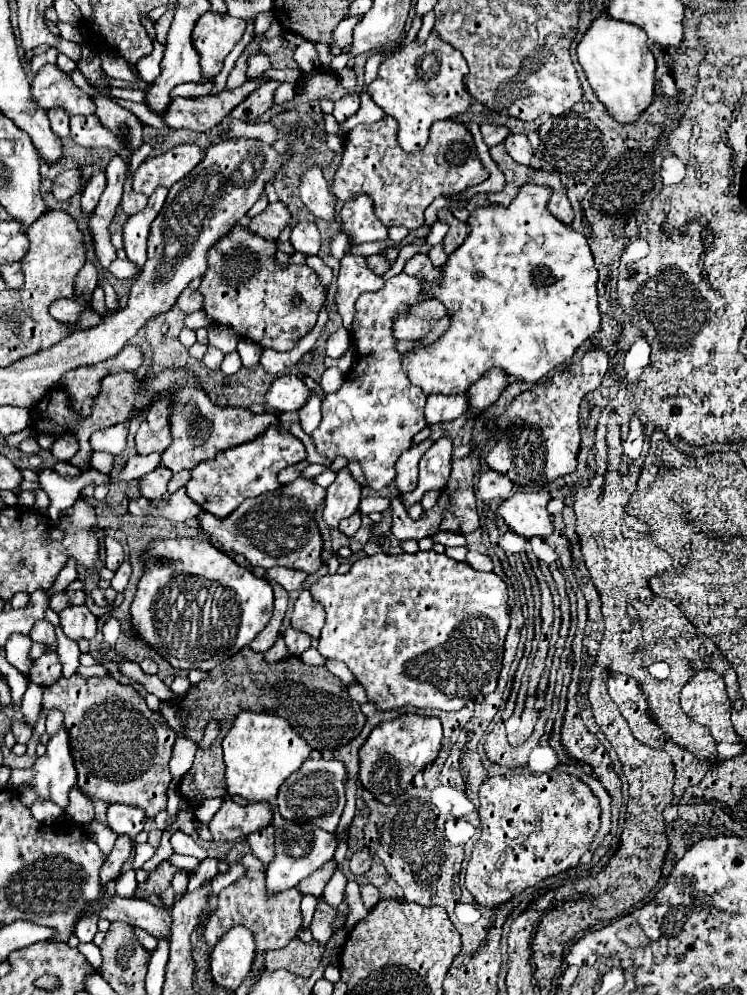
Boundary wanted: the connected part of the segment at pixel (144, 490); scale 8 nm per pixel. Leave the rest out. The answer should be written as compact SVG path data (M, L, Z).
M158 466L156 470L138 478L138 490L148 500L160 500L166 494L166 486L172 478L172 472L166 466Z

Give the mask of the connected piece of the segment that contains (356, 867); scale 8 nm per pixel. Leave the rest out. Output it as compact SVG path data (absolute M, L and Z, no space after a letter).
M364 848L364 850L356 852L356 856L350 858L350 872L352 872L354 876L360 876L360 874L364 874L364 872L370 868L370 862L372 862L370 850Z

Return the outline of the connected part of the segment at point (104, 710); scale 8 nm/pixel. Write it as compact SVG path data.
M74 674L70 678L58 678L54 684L44 686L44 714L50 710L62 710L64 728L70 738L70 750L74 766L78 772L78 788L106 804L132 804L146 812L148 818L154 818L160 810L166 808L168 786L172 782L168 772L168 760L176 740L176 732L168 726L166 718L160 712L148 708L146 700L132 684L120 684L112 676L104 678L84 678Z

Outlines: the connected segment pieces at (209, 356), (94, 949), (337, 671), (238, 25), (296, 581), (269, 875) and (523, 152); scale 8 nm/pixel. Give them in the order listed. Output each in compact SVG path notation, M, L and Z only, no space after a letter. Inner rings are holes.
M208 348L206 356L204 356L204 364L206 364L210 370L218 370L220 364L222 364L222 358L224 358L224 354L222 354L220 350L216 350L216 348Z
M80 942L80 952L84 954L84 958L94 966L94 968L100 968L100 948L94 944L94 942L88 942L88 944L84 944L84 942Z
M326 660L326 668L334 674L334 676L338 676L344 684L352 684L352 682L356 682L356 678L352 676L352 672L342 664L342 662L336 662L336 660Z
M210 10L198 18L194 26L194 48L198 48L206 76L216 76L222 70L224 58L240 42L244 32L246 22L226 14Z
M270 568L270 570L266 570L266 580L280 584L286 592L300 588L300 584L304 582L306 576L308 576L306 572L290 570L290 568Z
M278 812L272 814L272 824L276 828L274 832L274 848L276 856L274 860L266 866L266 894L276 896L286 888L296 886L300 880L308 878L314 870L318 870L324 862L332 860L334 850L336 850L336 838L334 834L314 826L314 824L298 824L294 820L288 820L280 816Z
M508 134L504 140L504 148L518 164L526 164L526 166L530 164L534 150L532 150L532 146L524 134Z

